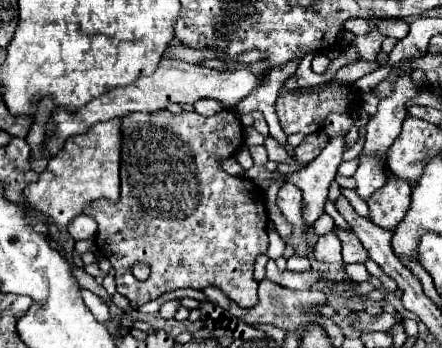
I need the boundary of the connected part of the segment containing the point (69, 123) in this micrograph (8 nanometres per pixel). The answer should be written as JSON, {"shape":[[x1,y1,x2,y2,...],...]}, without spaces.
{"shape":[[162,58,154,74,140,76,128,86,112,88,110,92,106,92,100,98,94,98,92,102,82,106,80,110,70,112,66,108,54,108,52,110,52,120,56,122,56,128,52,132,52,138,44,140,44,144,42,144,44,156,52,158,64,146,66,138,70,138,74,134,84,134,92,124,106,122,106,120,112,120,112,118,124,116,124,114,132,114,132,112,166,110,166,106,170,102,194,104,200,98,212,98,212,100,220,100,226,108,232,108,232,106,236,106,236,102,246,98,256,86,260,86,262,80,264,80,262,76,256,76,250,70,220,72,220,70,210,70,210,68,200,66,200,64,188,64,188,62,182,62,182,60]]}

